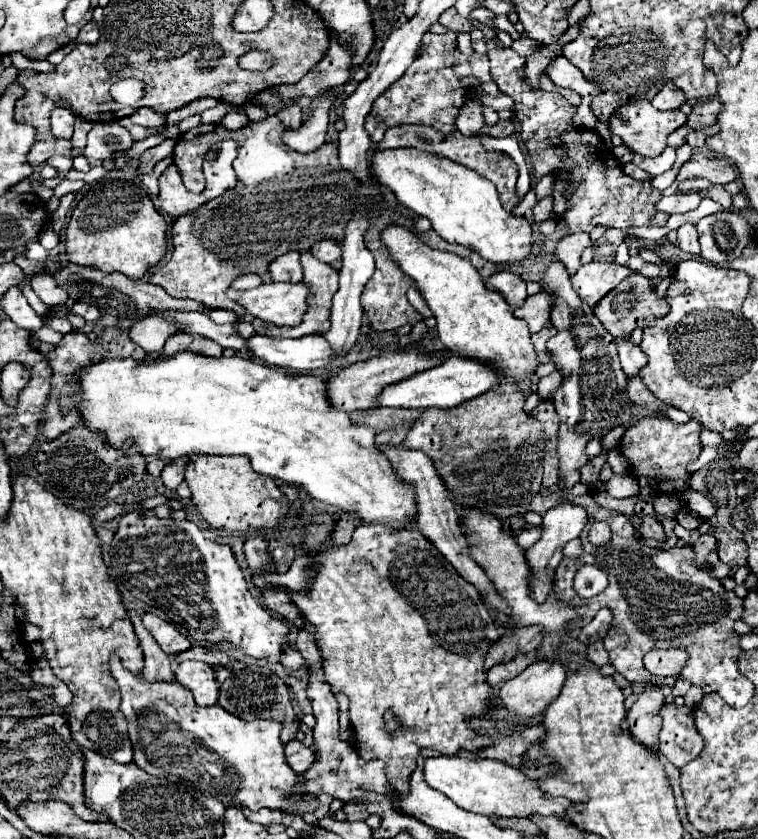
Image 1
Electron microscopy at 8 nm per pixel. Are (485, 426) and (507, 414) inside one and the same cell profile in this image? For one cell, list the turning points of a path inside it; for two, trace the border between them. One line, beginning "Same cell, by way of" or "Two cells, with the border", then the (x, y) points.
Same cell, by way of (494, 416)

